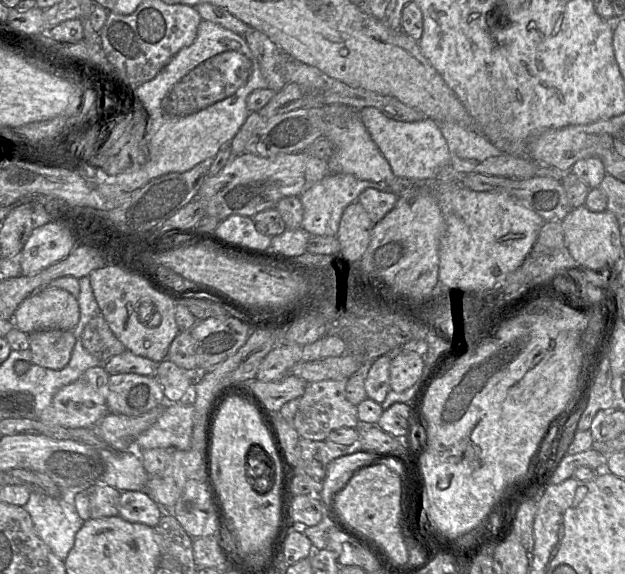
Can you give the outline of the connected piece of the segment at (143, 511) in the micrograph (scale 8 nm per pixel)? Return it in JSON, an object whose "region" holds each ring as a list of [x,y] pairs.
{"region":[[[143,491],[121,492],[118,515],[124,520],[154,528],[163,516],[163,510]]]}

